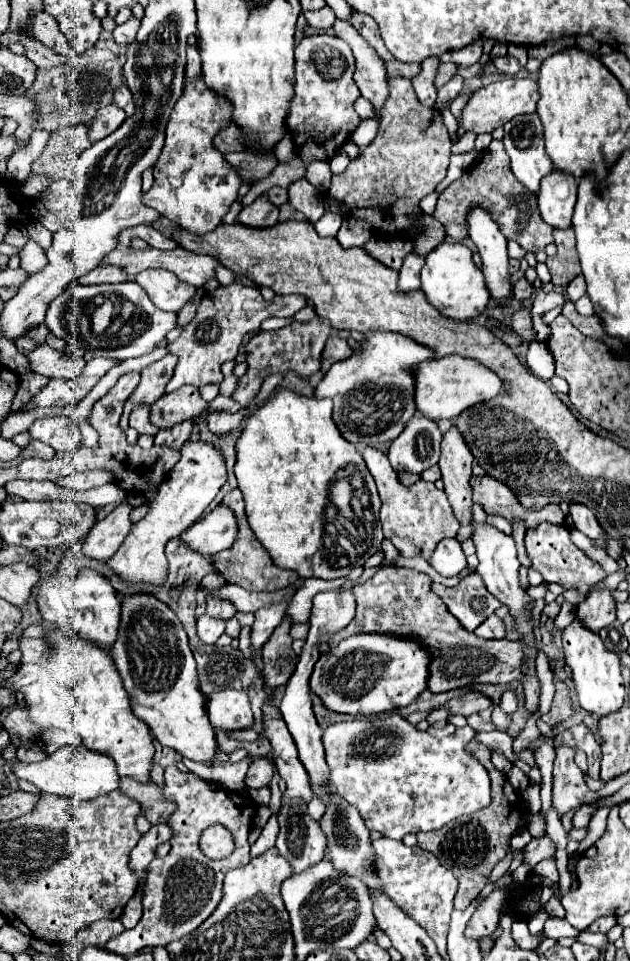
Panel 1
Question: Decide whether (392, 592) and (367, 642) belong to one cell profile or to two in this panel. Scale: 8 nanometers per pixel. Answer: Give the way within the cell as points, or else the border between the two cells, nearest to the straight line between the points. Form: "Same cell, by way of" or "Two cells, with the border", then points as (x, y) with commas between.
Two cells, with the border (330, 647), (336, 647), (343, 639), (359, 633), (392, 633), (398, 636), (418, 637), (421, 643), (427, 646), (432, 656), (428, 690)

